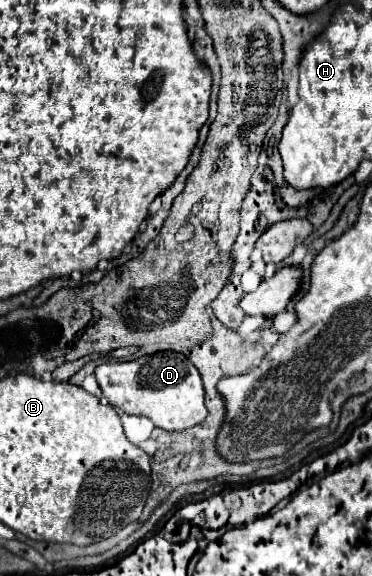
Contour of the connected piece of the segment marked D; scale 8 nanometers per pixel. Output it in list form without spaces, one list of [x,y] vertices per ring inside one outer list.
[[[156,352],[132,362],[100,364],[96,378],[104,400],[126,414],[146,416],[158,428],[186,430],[200,424],[206,418],[204,386],[200,372],[192,362],[178,352]]]

